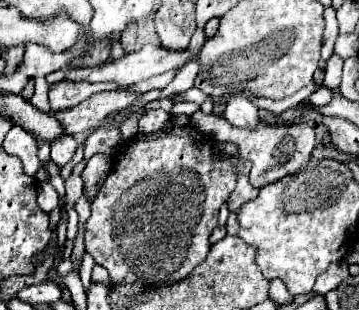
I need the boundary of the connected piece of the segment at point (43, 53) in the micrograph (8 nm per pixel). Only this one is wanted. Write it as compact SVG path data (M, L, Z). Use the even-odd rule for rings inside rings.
M78 44L74 50L64 52L64 54L52 54L48 48L44 46L26 46L26 54L24 54L24 62L18 66L18 70L22 70L28 76L38 76L38 74L50 74L56 72L60 68L66 68L66 64L84 54L84 44Z

